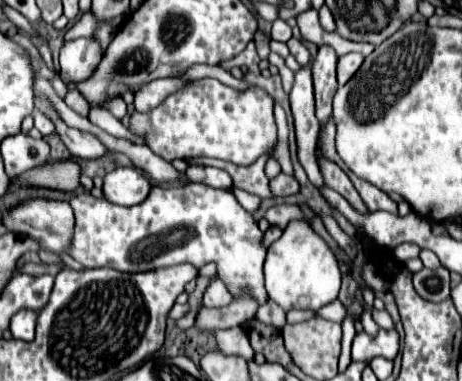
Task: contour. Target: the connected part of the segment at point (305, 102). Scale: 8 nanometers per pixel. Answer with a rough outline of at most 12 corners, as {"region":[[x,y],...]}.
{"region":[[311,69],[295,71],[289,93],[299,161],[315,187],[323,187],[317,163]]}

